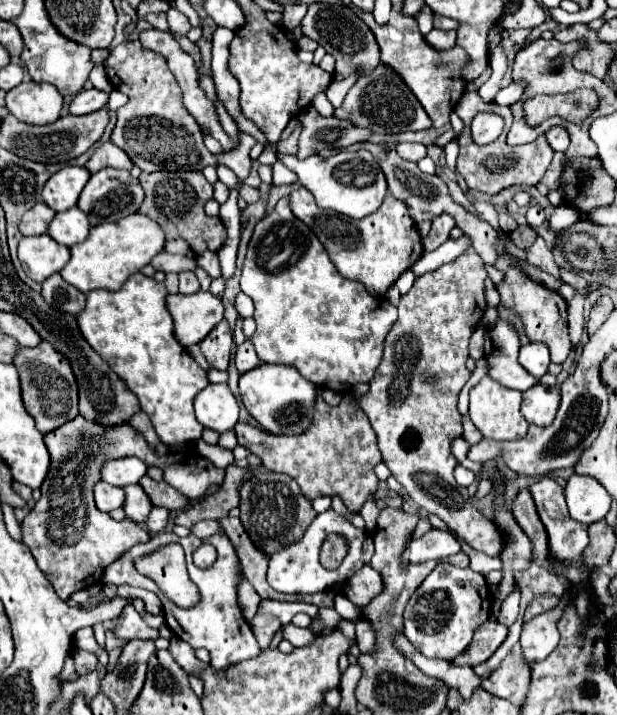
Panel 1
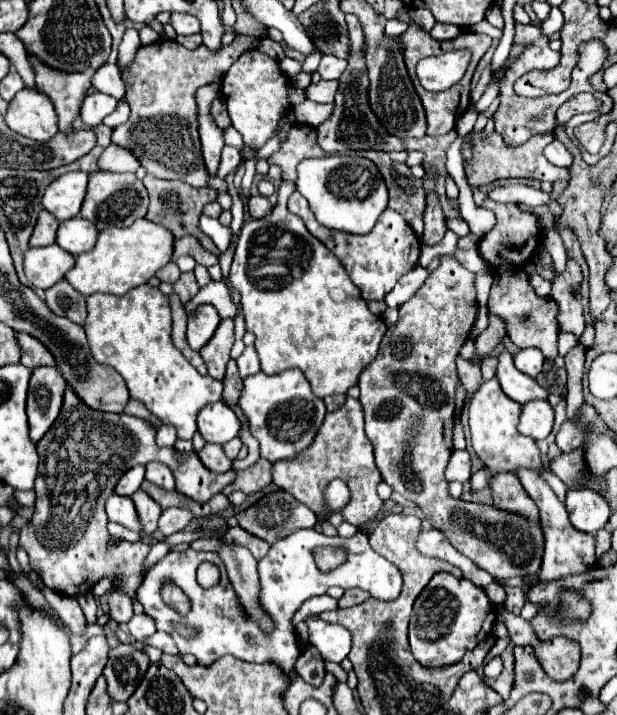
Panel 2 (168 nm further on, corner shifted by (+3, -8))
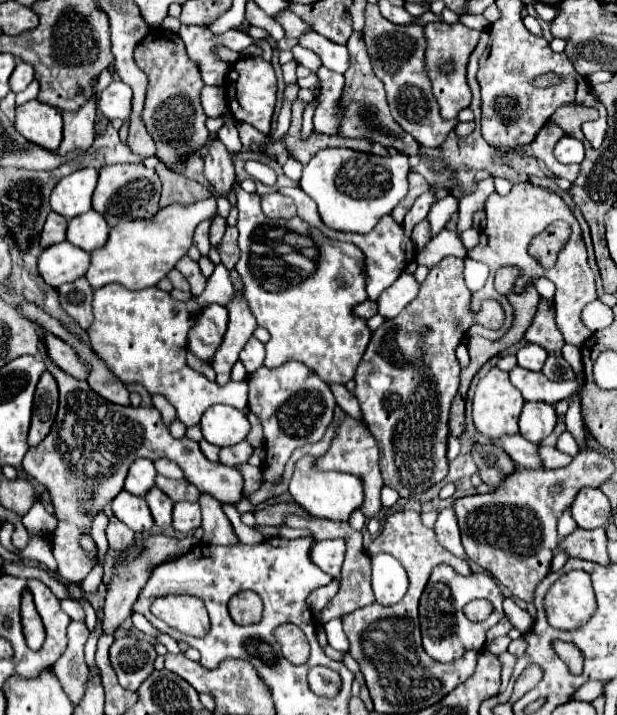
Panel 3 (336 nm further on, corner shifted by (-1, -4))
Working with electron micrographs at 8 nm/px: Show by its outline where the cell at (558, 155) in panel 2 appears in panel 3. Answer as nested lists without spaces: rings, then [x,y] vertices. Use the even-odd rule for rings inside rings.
[[[564,136],[564,138],[560,138],[560,142],[554,148],[554,156],[562,164],[580,164],[584,160],[584,146],[580,140]]]

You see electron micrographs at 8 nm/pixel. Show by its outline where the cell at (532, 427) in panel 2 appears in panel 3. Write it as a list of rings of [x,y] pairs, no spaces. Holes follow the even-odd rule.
[[[526,402],[518,424],[520,424],[520,434],[526,440],[540,444],[546,436],[550,436],[550,432],[556,426],[554,406],[546,402]]]

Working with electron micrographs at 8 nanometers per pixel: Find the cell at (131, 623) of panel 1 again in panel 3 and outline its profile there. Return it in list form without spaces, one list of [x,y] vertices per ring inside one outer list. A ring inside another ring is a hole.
[[[110,516],[108,518],[106,538],[108,538],[108,544],[118,554],[126,554],[134,546],[134,532],[124,522],[120,522],[116,516]]]

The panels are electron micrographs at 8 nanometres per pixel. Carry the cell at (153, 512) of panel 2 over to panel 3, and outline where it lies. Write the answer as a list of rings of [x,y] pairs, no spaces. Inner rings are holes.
[[[156,486],[144,496],[144,500],[148,502],[148,506],[152,510],[156,526],[162,528],[162,530],[170,528],[172,526],[172,506],[174,506],[174,502]]]

